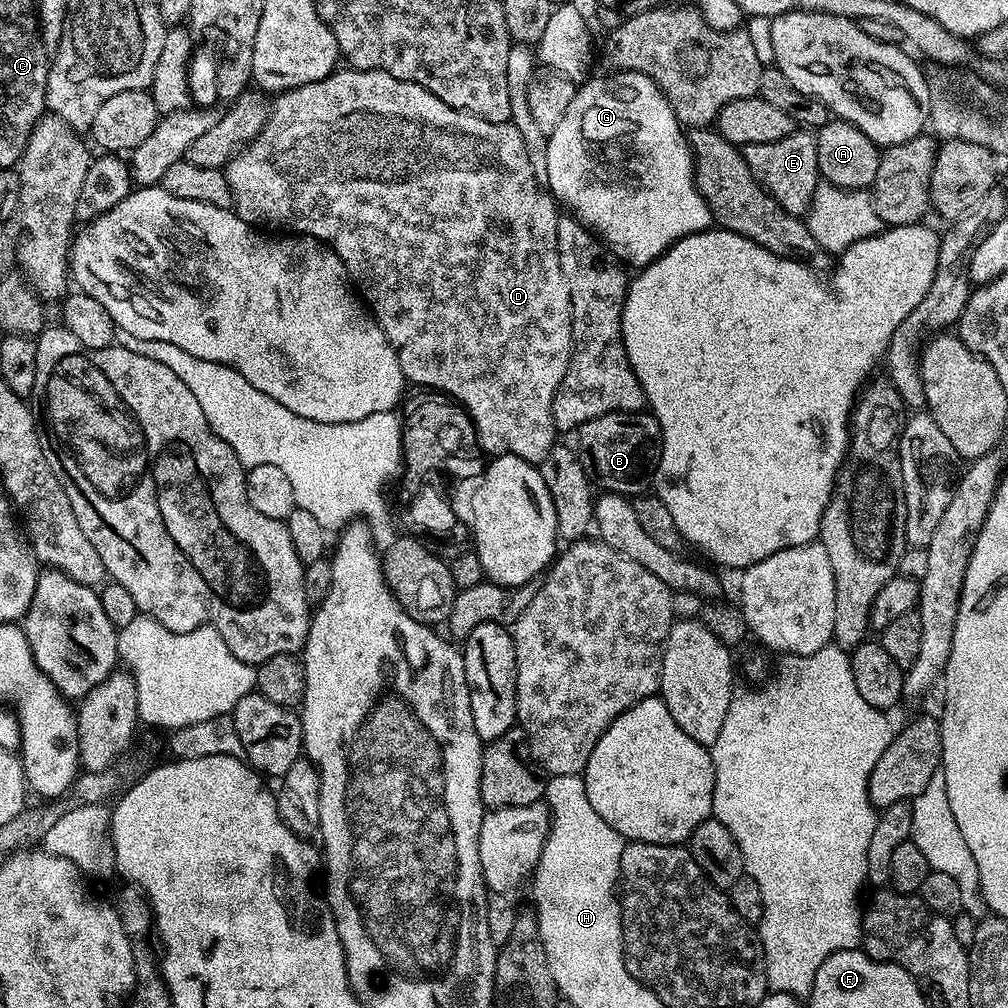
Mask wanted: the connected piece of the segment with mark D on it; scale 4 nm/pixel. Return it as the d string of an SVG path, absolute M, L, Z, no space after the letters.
M337 70L331 76L327 76L325 80L310 82L306 86L298 86L289 92L279 93L271 101L268 121L264 123L263 130L228 161L226 175L228 177L228 185L232 191L234 211L247 224L263 226L268 230L283 230L288 234L312 236L316 240L324 241L328 247L336 251L338 258L342 258L342 262L346 266L349 280L358 289L363 303L367 305L372 315L376 317L377 322L380 324L380 329L384 331L386 338L390 342L390 346L396 352L398 366L402 366L402 374L409 385L421 384L419 386L421 389L442 392L445 396L451 396L457 404L464 405L464 409L468 412L468 417L472 420L472 425L476 427L476 437L481 449L485 453L491 454L493 457L517 456L529 462L544 460L546 454L558 440L558 429L552 417L552 403L554 402L554 394L566 374L568 363L572 357L572 299L570 298L570 286L562 274L562 266L558 258L558 222L562 215L561 209L558 207L556 201L552 199L552 193L545 190L542 187L541 181L536 179L535 172L531 166L530 156L527 153L526 142L523 141L522 134L519 133L518 129L511 122L507 124L486 122L474 114L464 112L461 108L446 106L446 102L442 102L442 98L430 94L430 90L426 90L414 82L406 82L405 80L394 78L388 72Z

